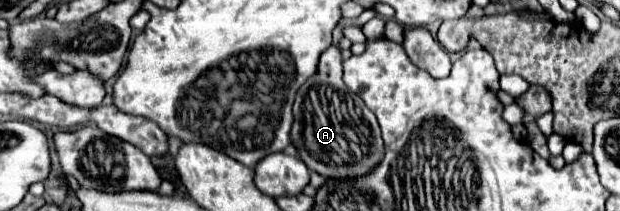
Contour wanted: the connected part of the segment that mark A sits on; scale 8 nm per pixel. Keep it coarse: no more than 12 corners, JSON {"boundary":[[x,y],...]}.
{"boundary":[[338,45],[298,89],[292,145],[310,171],[356,179],[384,159]]}

